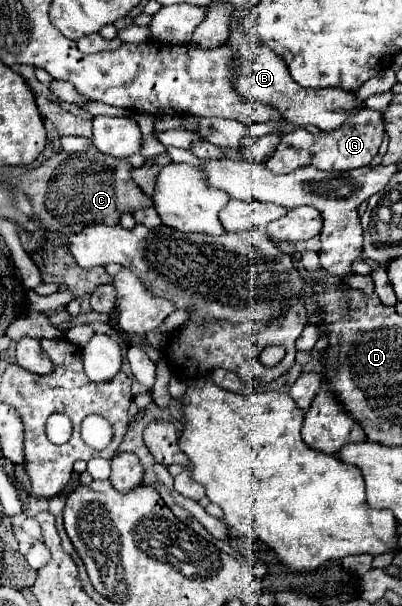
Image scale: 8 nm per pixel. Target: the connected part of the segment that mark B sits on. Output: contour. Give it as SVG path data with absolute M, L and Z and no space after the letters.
M242 28L230 30L230 38L226 44L234 46L238 50L238 54L236 54L236 68L238 68L236 88L242 94L242 98L244 100L260 100L260 102L274 106L286 118L286 122L292 122L298 126L314 124L324 132L332 132L332 130L338 130L352 112L364 108L364 102L360 102L356 98L356 92L342 90L342 88L298 86L292 80L286 62L278 54L274 54L274 50L270 50L268 46L262 46L262 48L250 46L246 40L246 30L242 30Z

